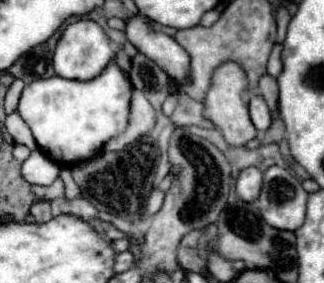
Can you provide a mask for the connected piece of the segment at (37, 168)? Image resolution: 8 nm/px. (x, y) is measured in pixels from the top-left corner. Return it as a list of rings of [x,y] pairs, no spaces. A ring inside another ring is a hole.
[[[34,149],[32,155],[22,163],[22,177],[32,185],[50,185],[58,177],[58,165],[40,149]]]

